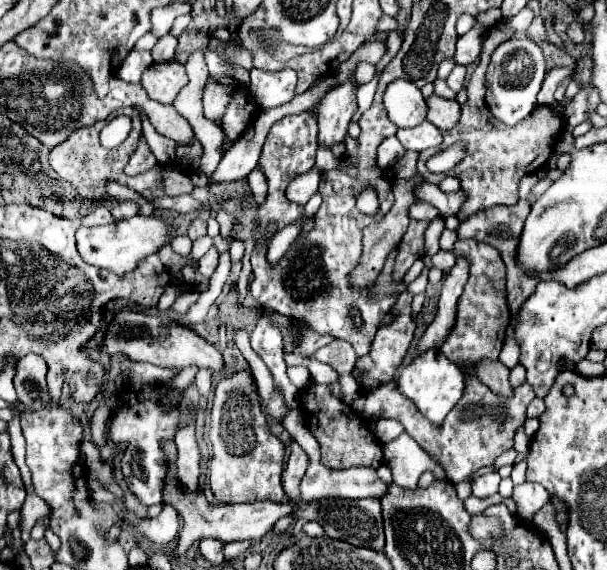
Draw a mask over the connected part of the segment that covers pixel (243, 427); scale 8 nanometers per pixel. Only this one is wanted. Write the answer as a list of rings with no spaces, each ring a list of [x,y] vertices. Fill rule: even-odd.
[[[246,372],[222,380],[216,386],[212,416],[210,416],[210,442],[212,460],[210,487],[214,498],[222,504],[272,500],[282,502],[282,470],[284,470],[284,444],[270,432],[266,416],[260,410],[258,394],[254,394],[252,380]]]

